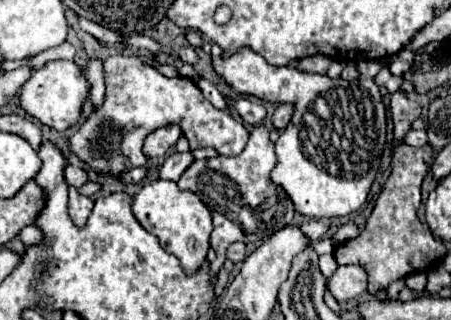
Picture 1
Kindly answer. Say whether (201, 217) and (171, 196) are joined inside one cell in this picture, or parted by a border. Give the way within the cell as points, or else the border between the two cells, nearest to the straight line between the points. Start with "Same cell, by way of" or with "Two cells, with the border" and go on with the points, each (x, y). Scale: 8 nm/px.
Same cell, by way of (201, 216)

